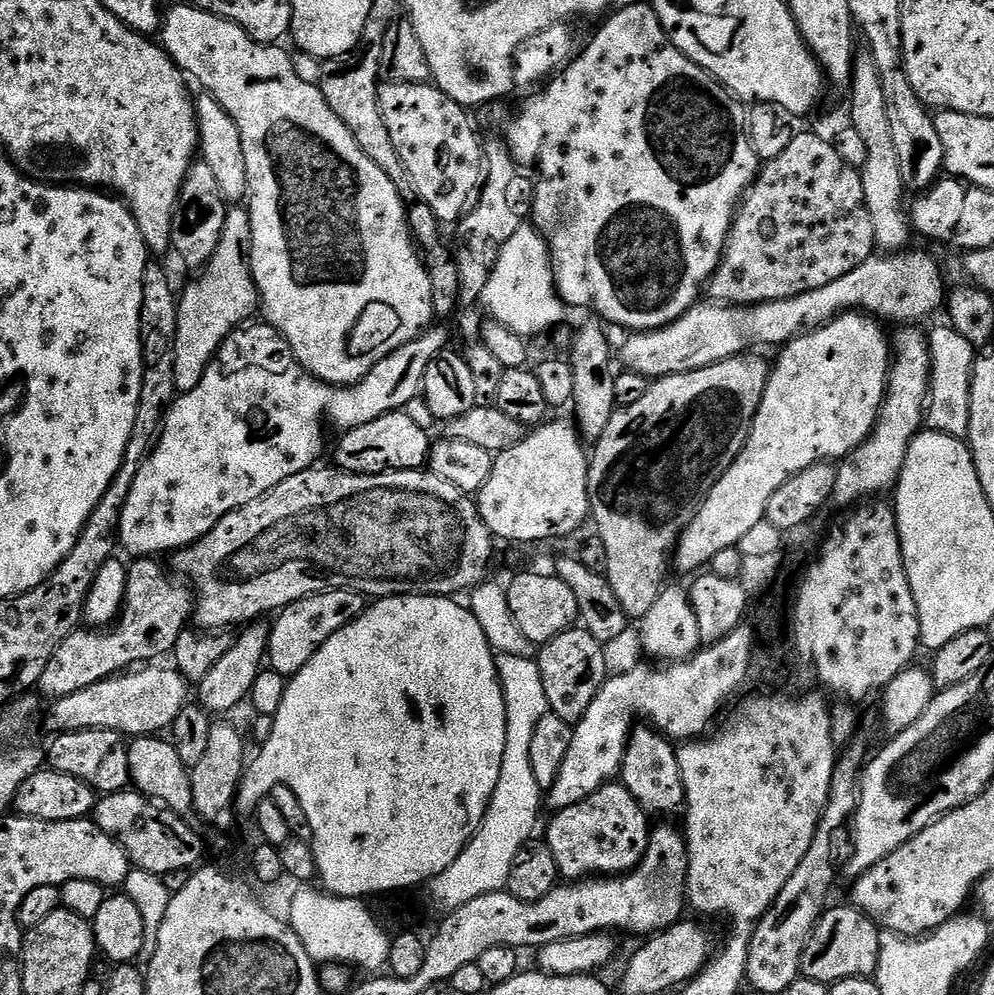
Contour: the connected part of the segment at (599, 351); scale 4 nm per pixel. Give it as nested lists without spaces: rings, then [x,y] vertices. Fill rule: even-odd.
[[[591,319],[584,320],[577,326],[576,333],[572,336],[572,356],[570,355],[574,372],[574,394],[570,412],[573,412],[571,415],[574,417],[574,423],[581,437],[588,442],[602,438],[606,426],[610,426],[610,418],[618,411],[614,398],[614,382],[617,373],[612,372],[614,348],[608,345],[608,336],[604,333],[605,325],[599,319]]]

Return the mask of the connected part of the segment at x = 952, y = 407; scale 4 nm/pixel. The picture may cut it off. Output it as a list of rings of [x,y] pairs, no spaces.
[[[951,326],[936,328],[927,333],[930,352],[930,382],[928,383],[928,403],[926,424],[933,432],[947,436],[967,437],[970,426],[970,382],[972,368],[976,364],[977,349],[958,330]]]

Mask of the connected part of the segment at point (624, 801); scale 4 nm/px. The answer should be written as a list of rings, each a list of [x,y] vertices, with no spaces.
[[[620,782],[603,784],[597,792],[590,794],[590,798],[555,813],[551,818],[553,820],[548,824],[546,842],[554,854],[554,862],[558,866],[560,876],[568,882],[625,875],[639,866],[648,849],[650,817],[642,810],[634,794],[630,794],[630,790],[626,790]]]

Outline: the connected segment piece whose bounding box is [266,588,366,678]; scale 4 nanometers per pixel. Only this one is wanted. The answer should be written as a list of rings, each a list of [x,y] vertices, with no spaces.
[[[332,588],[328,592],[315,592],[313,596],[302,598],[298,602],[288,604],[275,613],[268,630],[268,655],[266,664],[269,669],[286,678],[297,676],[314,658],[317,650],[324,645],[342,626],[354,622],[363,614],[366,597],[363,592],[355,592],[349,588]]]

